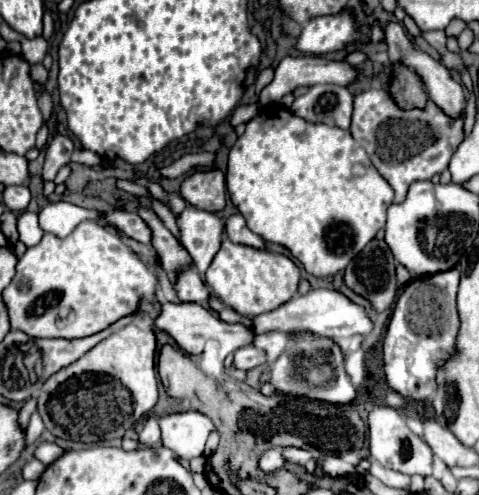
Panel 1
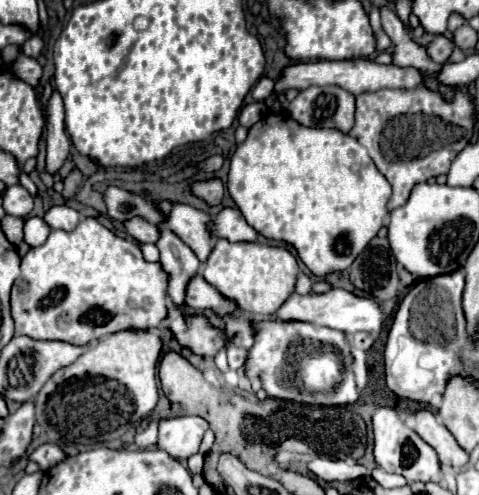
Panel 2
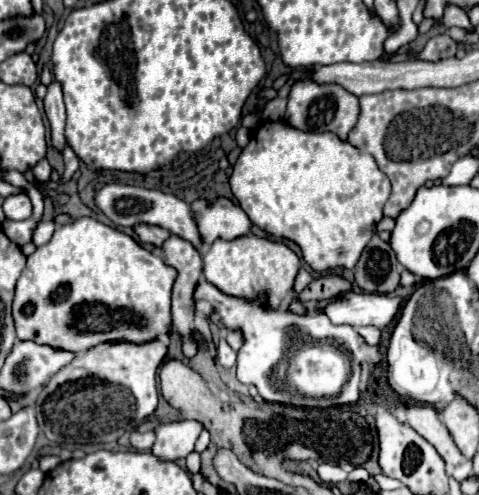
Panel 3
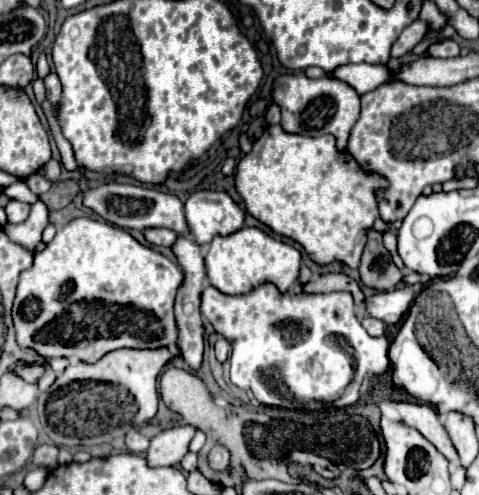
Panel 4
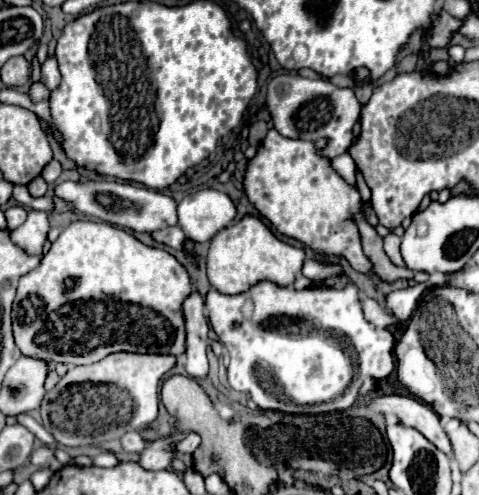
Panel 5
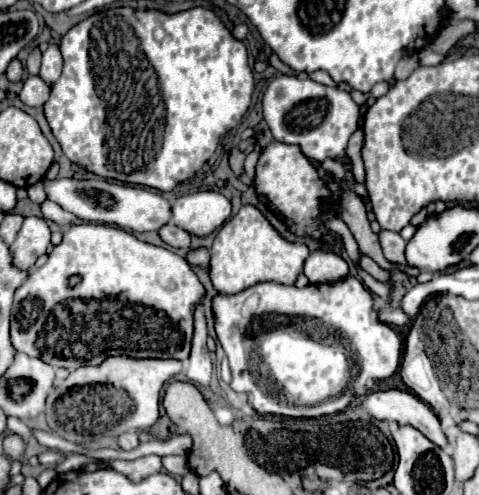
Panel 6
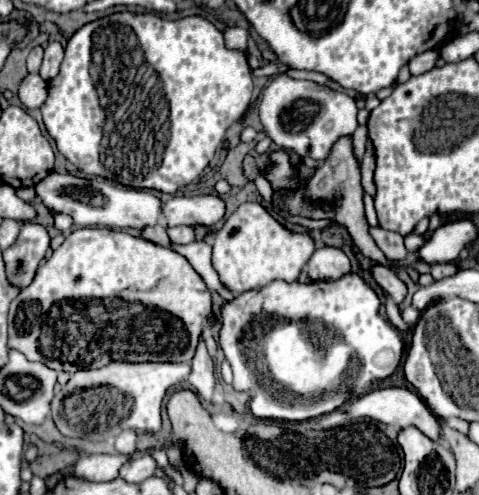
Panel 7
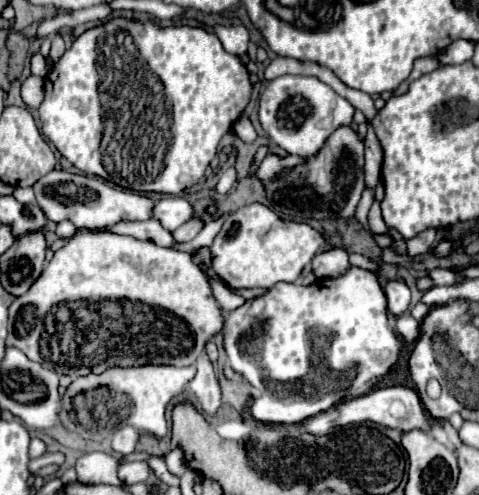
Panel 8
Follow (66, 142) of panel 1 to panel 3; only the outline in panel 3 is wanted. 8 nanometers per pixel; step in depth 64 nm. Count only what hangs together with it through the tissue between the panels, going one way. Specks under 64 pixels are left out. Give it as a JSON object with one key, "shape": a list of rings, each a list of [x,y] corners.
{"shape":[[[52,80],[48,84],[48,92],[44,98],[44,108],[46,108],[46,116],[50,120],[52,126],[52,144],[58,152],[62,152],[66,138],[64,138],[64,120],[66,120],[66,112],[64,112],[64,100],[62,100],[62,88],[56,80]]]}

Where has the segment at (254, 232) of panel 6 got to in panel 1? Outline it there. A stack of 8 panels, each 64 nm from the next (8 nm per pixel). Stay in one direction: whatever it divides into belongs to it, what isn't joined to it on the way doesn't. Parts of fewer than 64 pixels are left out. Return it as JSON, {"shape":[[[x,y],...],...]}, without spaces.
{"shape":[[[228,238],[222,240],[218,254],[206,270],[206,282],[216,296],[244,316],[258,316],[276,310],[288,302],[298,288],[300,268],[284,254],[258,250],[244,244],[234,244]]]}

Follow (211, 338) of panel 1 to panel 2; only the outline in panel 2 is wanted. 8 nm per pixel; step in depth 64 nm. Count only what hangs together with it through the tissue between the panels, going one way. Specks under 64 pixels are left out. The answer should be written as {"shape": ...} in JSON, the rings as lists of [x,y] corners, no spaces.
{"shape":[[[168,316],[164,324],[174,332],[178,342],[200,356],[210,356],[228,346],[226,336],[212,328],[204,316]]]}

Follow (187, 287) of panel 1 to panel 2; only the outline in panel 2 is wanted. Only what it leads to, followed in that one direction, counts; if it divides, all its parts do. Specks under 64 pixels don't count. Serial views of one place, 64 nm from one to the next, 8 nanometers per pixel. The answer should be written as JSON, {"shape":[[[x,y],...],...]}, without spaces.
{"shape":[[[196,274],[190,280],[188,292],[186,292],[186,304],[192,310],[214,310],[220,318],[226,318],[226,316],[238,312],[238,304],[224,298],[214,286],[210,286],[202,278],[202,274]]]}

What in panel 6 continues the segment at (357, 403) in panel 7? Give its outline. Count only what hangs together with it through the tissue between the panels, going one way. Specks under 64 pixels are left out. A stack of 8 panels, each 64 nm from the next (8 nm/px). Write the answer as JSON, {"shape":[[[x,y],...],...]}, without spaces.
{"shape":[[[382,390],[382,392],[372,392],[368,394],[362,402],[360,402],[360,410],[368,412],[370,416],[374,416],[378,420],[386,420],[390,424],[391,434],[392,426],[414,426],[416,430],[420,430],[430,442],[434,442],[440,448],[446,448],[446,436],[440,428],[440,420],[438,416],[432,412],[432,408],[428,408],[428,404],[424,404],[418,396],[404,392],[404,390]]]}

